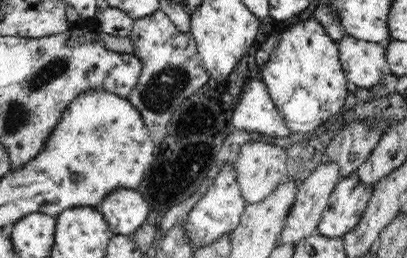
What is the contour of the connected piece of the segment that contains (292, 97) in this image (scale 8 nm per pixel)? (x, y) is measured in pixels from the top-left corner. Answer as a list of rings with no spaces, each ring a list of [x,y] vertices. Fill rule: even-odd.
[[[314,19],[290,25],[280,32],[278,46],[272,51],[262,71],[262,80],[280,116],[292,132],[314,132],[344,106],[348,90],[347,76],[339,61],[339,45],[332,41]]]

